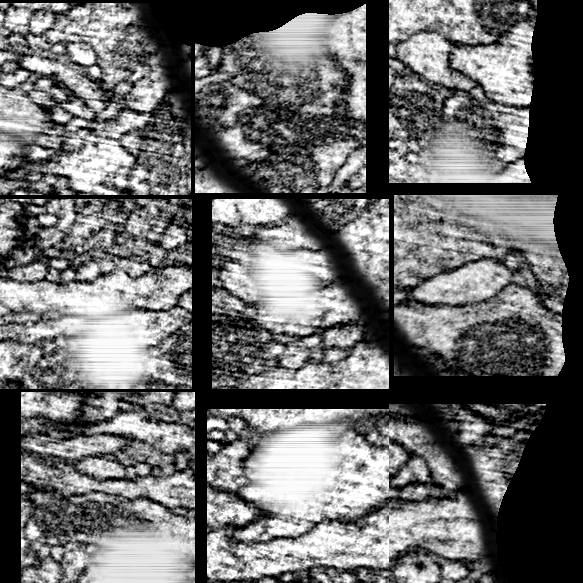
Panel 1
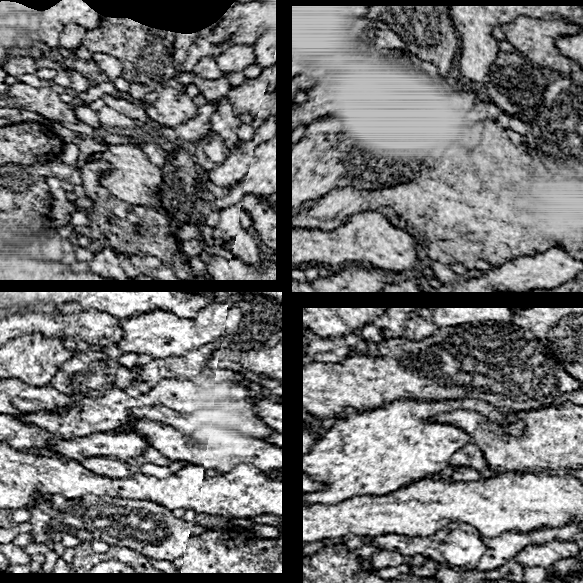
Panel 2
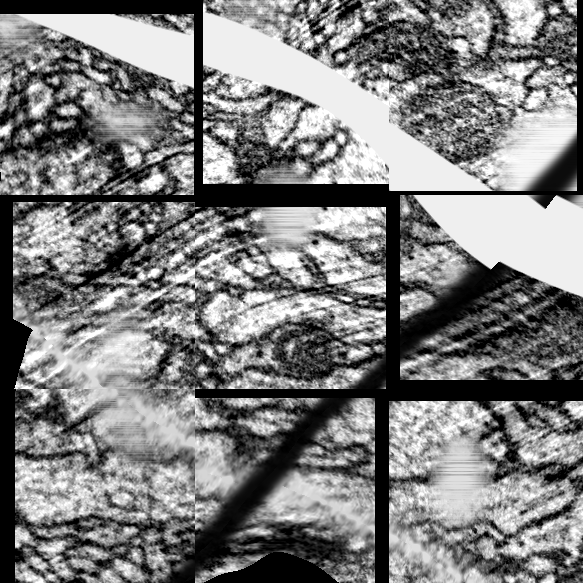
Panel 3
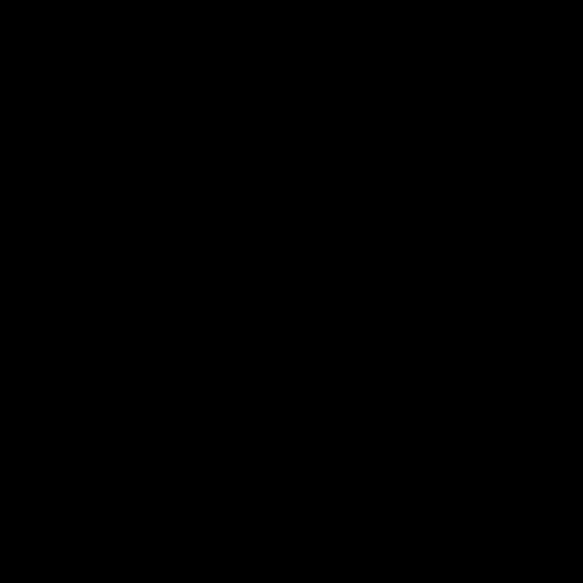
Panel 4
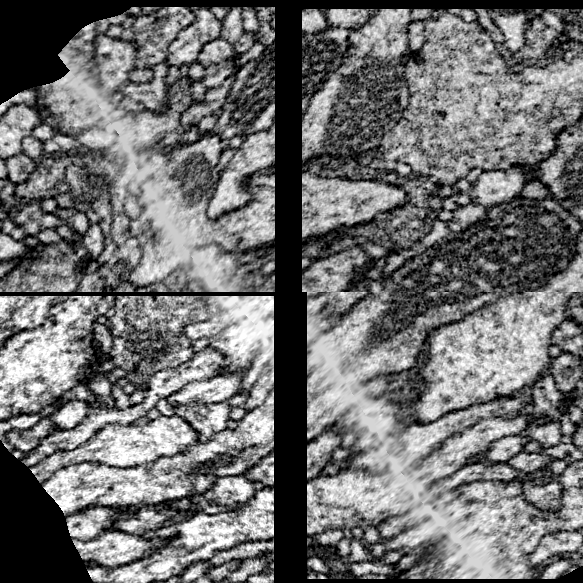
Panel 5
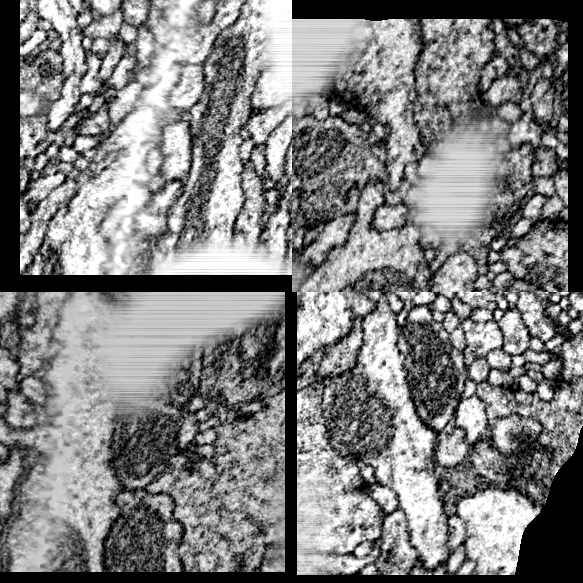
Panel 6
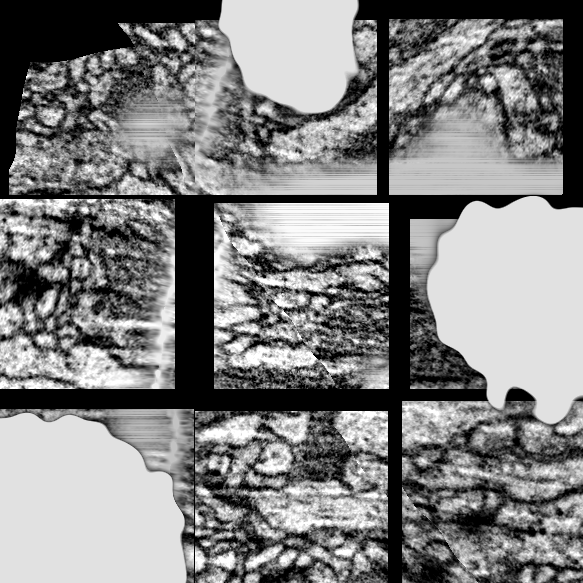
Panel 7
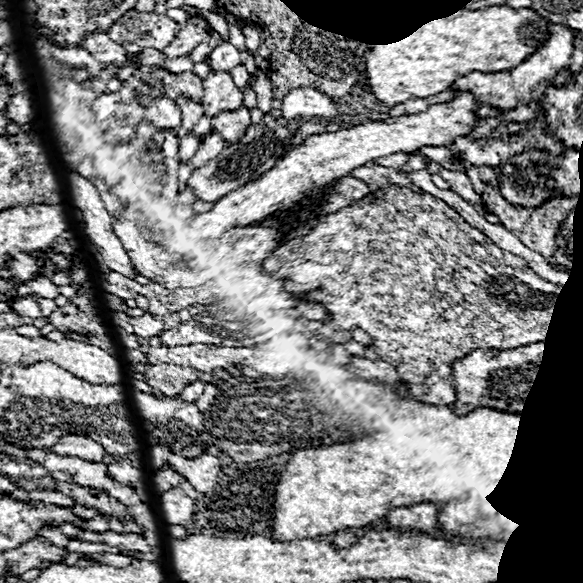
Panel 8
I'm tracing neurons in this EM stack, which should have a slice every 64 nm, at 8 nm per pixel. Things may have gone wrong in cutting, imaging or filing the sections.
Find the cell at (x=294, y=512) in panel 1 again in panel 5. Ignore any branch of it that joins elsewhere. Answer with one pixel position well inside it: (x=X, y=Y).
(x=498, y=352)

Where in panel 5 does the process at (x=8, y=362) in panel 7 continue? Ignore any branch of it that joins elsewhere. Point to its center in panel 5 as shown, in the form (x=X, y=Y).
(x=126, y=446)

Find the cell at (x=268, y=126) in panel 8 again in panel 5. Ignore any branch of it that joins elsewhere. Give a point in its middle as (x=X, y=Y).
(x=262, y=87)

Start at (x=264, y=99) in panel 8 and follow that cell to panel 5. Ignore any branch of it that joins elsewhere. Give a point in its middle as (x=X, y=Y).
(x=245, y=43)

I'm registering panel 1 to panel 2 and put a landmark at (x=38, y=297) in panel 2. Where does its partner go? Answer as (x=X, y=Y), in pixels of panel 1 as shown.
(x=12, y=309)

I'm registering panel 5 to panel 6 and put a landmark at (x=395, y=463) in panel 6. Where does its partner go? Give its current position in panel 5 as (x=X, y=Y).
(x=383, y=45)

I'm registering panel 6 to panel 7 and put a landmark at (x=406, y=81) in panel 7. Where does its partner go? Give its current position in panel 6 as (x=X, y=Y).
(x=416, y=468)

